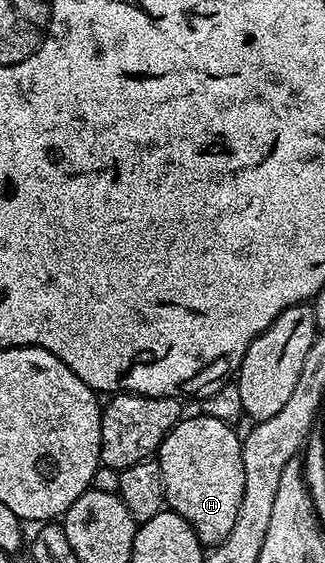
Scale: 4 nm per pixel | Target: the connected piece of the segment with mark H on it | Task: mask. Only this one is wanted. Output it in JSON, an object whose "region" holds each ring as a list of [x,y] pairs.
{"region":[[[199,413],[193,415],[193,419],[181,418],[168,430],[168,436],[162,441],[158,452],[158,462],[164,478],[167,506],[190,524],[201,543],[215,545],[226,541],[230,529],[234,529],[238,505],[242,505],[242,493],[246,485],[246,477],[242,473],[242,439],[239,434],[236,436],[237,428],[233,424],[214,421],[214,417]]]}

